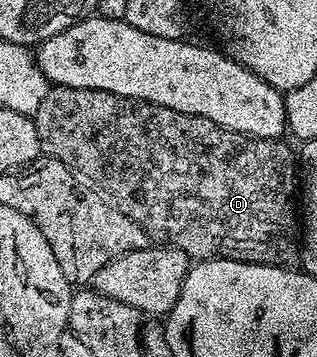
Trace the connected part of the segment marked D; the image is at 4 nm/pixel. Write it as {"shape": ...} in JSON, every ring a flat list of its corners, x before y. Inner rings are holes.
{"shape":[[57,85,48,88,45,99,41,99,41,107,37,107,37,111,33,115,33,120,35,122,35,126,37,127,37,139,39,140,40,150,42,150,46,156,57,159,61,163,65,163,72,169,72,171,78,174,80,178,86,179,92,186,98,187,102,190,102,192,113,202,116,209,119,209,129,219,133,219,133,223,137,223,144,229,144,231,147,232,147,236,152,242,158,243,163,247,170,247,185,251,188,258,198,259,199,261,214,261,216,259,222,259,224,261,247,261,251,265,282,265,284,267,291,267,300,260,301,225,297,220,297,209,295,213,295,193,297,197,297,177,295,181,295,169,297,173,297,157,293,152,293,149,291,153,290,147,285,143,286,140,276,139,274,141,270,141,264,137,250,137,244,133,222,129,221,126,217,123,213,123,209,119,201,119,200,117,194,117,193,115,185,115,181,111,173,111,169,107,161,107,160,105,154,105,148,101,134,101,132,97,113,95,109,91,101,91,100,89,82,89,81,87,65,87,64,85]]}

